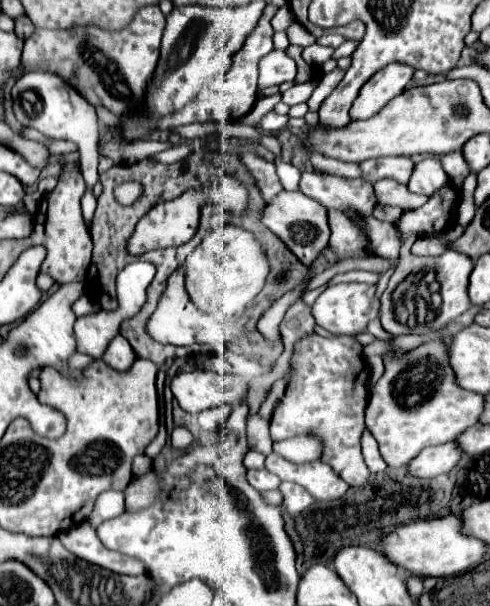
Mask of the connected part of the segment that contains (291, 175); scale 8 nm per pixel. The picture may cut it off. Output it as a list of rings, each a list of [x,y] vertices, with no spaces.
[[[281,150],[275,152],[275,166],[277,166],[277,176],[283,184],[285,190],[297,190],[299,184],[299,172],[295,172],[293,164],[287,164],[281,160]]]

